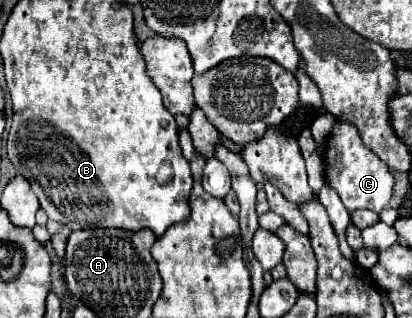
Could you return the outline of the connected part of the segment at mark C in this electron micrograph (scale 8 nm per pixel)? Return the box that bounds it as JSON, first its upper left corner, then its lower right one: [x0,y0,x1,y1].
[324,122,394,214]

